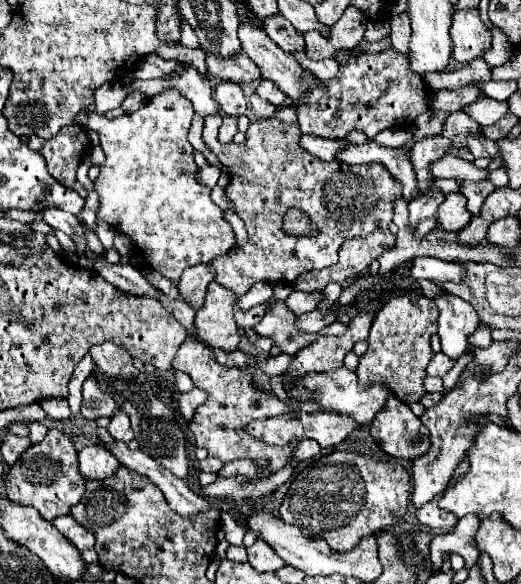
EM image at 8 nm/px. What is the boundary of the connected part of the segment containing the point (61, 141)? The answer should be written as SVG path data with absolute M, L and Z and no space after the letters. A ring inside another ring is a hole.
M80 124L64 126L56 138L42 140L32 136L28 146L36 152L40 152L46 158L48 172L66 188L76 190L82 198L86 198L84 186L76 180L76 168L82 160L82 144L88 144L86 130L82 130Z

